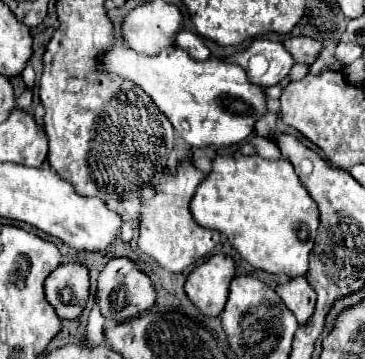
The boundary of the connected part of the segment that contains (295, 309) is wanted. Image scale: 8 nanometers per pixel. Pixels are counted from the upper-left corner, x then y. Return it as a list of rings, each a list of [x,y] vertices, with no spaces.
[[[305,277],[289,279],[283,285],[277,285],[277,295],[283,299],[287,309],[295,315],[299,325],[305,325],[315,311],[315,291]]]

